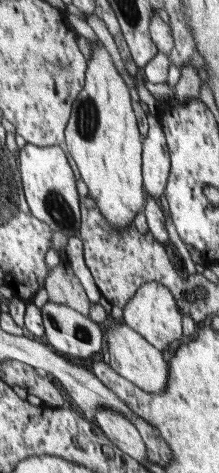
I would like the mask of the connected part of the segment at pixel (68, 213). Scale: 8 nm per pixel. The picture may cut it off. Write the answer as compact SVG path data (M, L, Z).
M24 144L18 152L18 170L22 172L22 190L26 204L34 218L46 222L54 232L66 238L78 236L78 194L74 190L74 174L66 162L66 156L58 146L34 146Z

